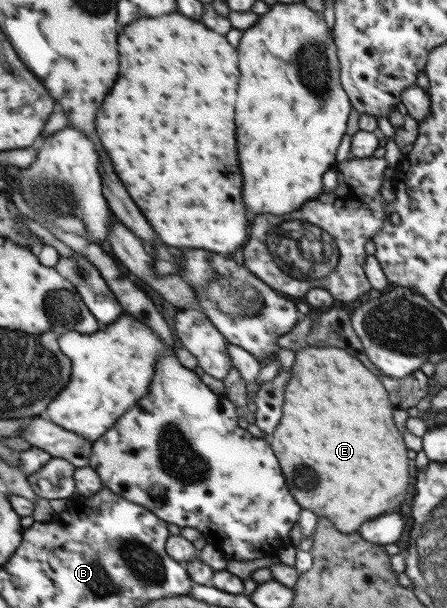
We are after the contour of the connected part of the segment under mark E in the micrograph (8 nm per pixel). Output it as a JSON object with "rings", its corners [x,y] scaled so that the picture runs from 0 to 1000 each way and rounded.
{"rings":[[[691,569],[662,576],[629,674],[629,691],[600,722],[606,734],[615,734],[615,747],[624,747],[624,760],[633,760],[642,799],[651,799],[651,813],[669,819],[669,832],[709,849],[727,849],[758,873],[776,878],[906,822],[919,783],[897,714],[875,691],[879,671],[852,628],[808,602],[803,592],[754,572]]]}

